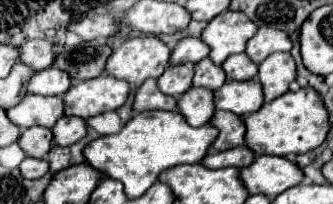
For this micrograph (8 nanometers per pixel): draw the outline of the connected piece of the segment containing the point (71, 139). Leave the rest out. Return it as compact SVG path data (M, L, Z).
M64 116L62 120L58 120L54 124L52 132L54 132L54 142L58 146L72 146L86 136L88 122L76 118L76 116Z

